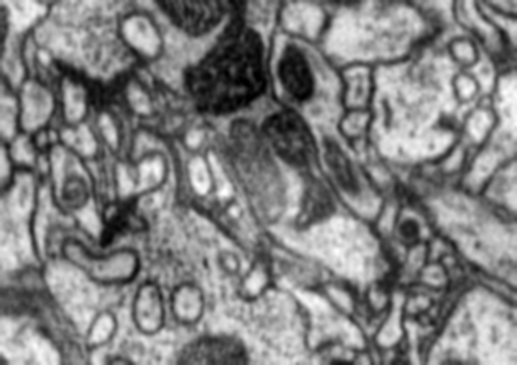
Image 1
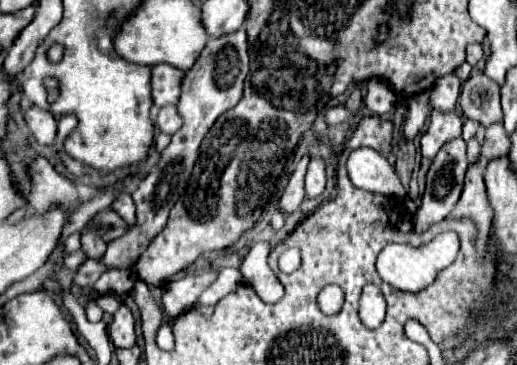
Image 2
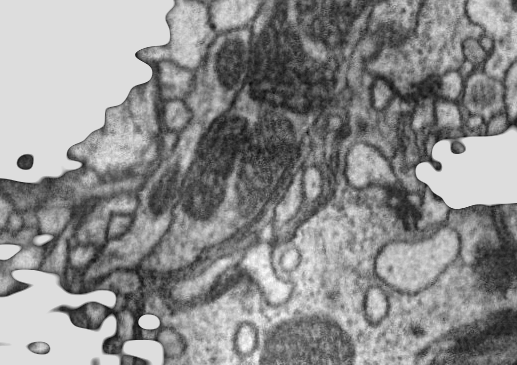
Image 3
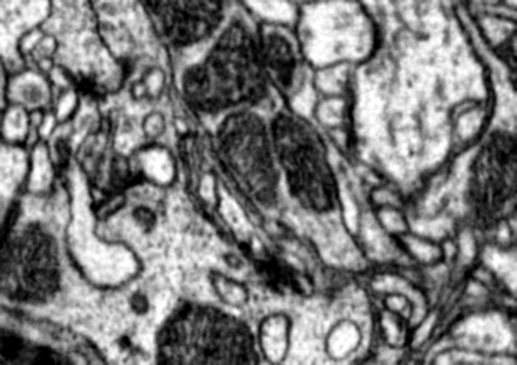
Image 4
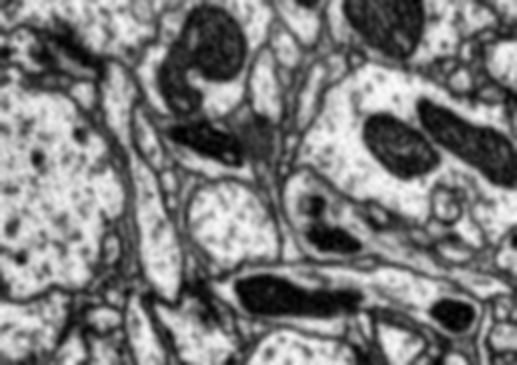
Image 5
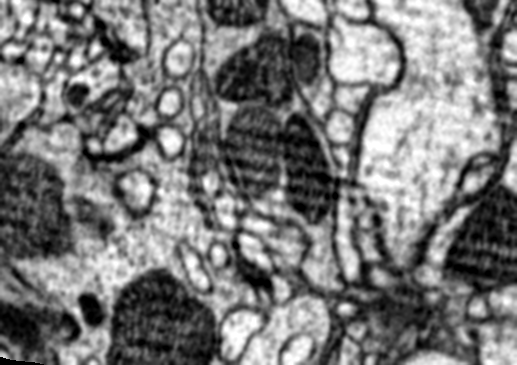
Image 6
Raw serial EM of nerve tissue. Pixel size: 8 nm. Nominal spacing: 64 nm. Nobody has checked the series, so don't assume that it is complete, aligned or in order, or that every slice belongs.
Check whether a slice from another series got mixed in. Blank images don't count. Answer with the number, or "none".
5

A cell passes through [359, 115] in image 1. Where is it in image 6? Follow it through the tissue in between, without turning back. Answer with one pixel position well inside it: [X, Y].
[339, 127]

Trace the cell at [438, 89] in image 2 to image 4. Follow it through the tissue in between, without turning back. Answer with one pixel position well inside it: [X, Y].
[57, 76]

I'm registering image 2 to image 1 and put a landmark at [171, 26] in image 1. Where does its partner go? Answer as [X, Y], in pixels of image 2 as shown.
[345, 26]

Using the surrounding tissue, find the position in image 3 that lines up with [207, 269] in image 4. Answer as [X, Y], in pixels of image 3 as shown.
[309, 269]

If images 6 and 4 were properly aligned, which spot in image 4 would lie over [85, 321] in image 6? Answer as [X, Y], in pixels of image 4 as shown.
[126, 360]

